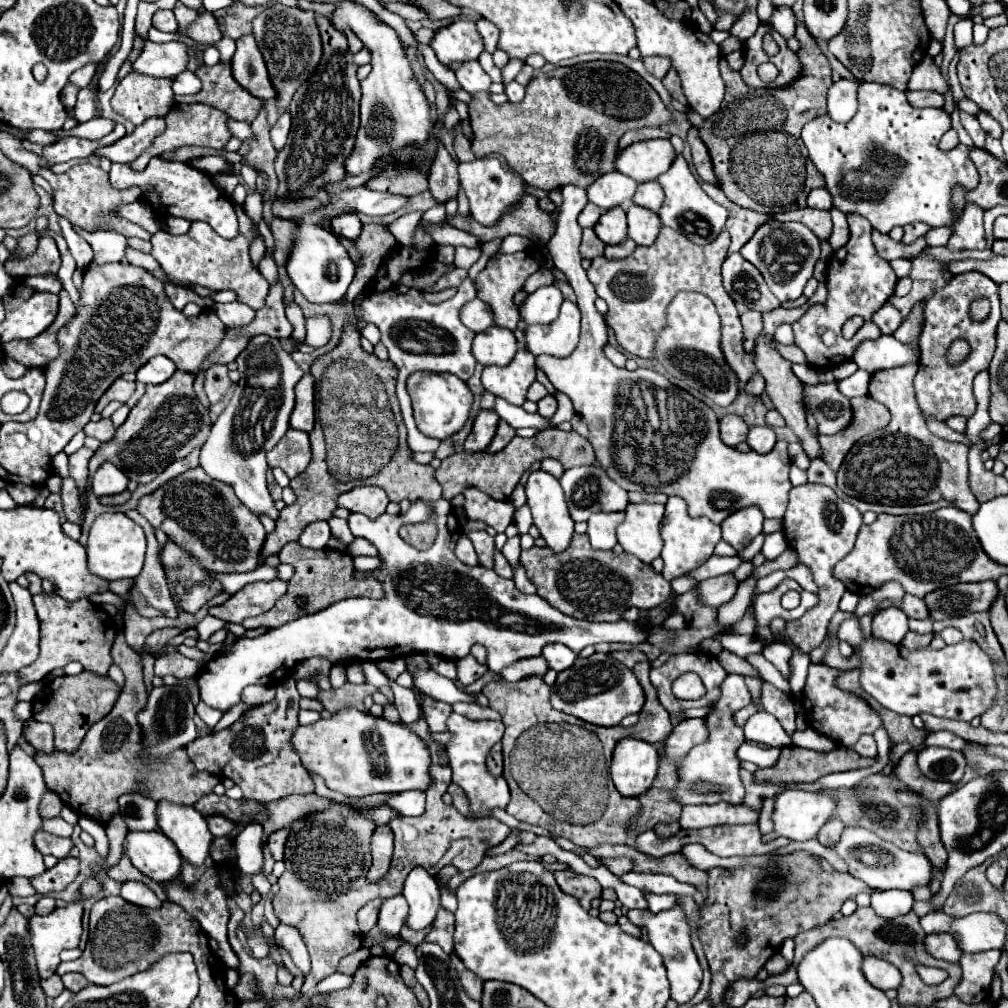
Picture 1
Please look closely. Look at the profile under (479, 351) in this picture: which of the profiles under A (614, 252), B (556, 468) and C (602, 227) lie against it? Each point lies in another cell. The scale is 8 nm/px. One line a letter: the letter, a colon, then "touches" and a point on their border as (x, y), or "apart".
A: apart
B: apart
C: apart

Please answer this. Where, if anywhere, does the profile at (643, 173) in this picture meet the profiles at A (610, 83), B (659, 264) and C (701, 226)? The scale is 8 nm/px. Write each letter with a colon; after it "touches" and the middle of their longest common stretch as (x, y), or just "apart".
A: touches (615, 160)
B: apart
C: touches (668, 169)

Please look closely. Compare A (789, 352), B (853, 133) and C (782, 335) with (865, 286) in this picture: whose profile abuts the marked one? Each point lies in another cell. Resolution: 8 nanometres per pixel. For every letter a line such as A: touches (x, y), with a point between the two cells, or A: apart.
A: touches (803, 353)
B: touches (862, 216)
C: touches (793, 334)

